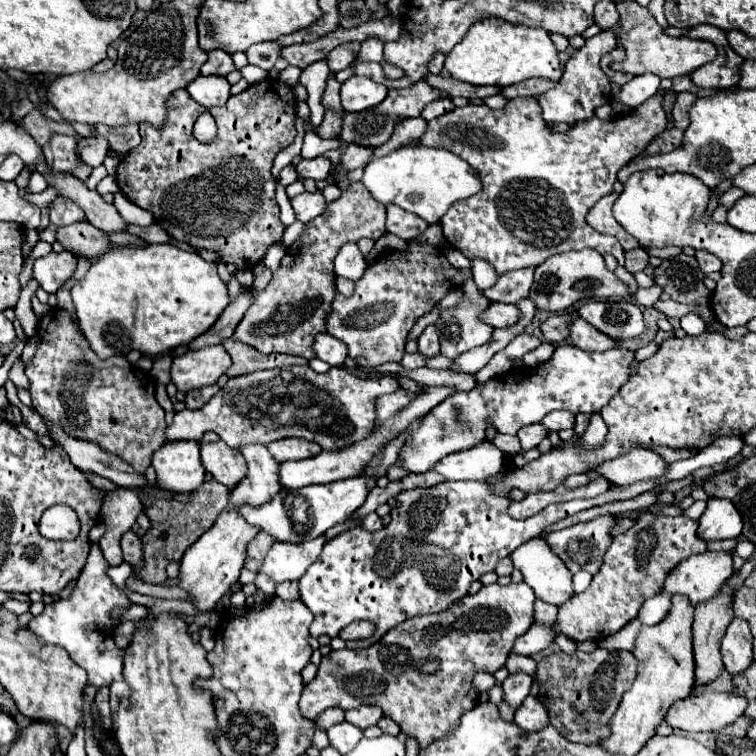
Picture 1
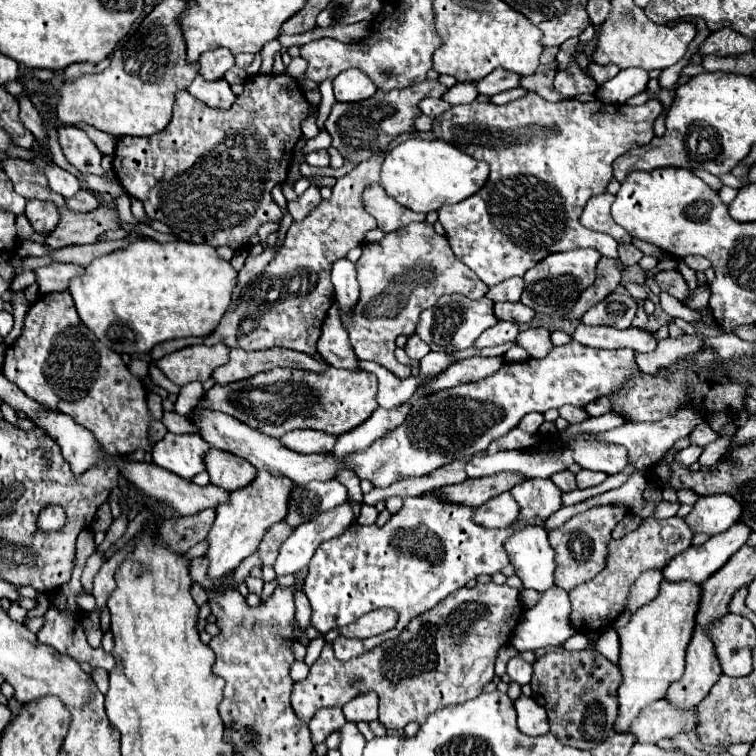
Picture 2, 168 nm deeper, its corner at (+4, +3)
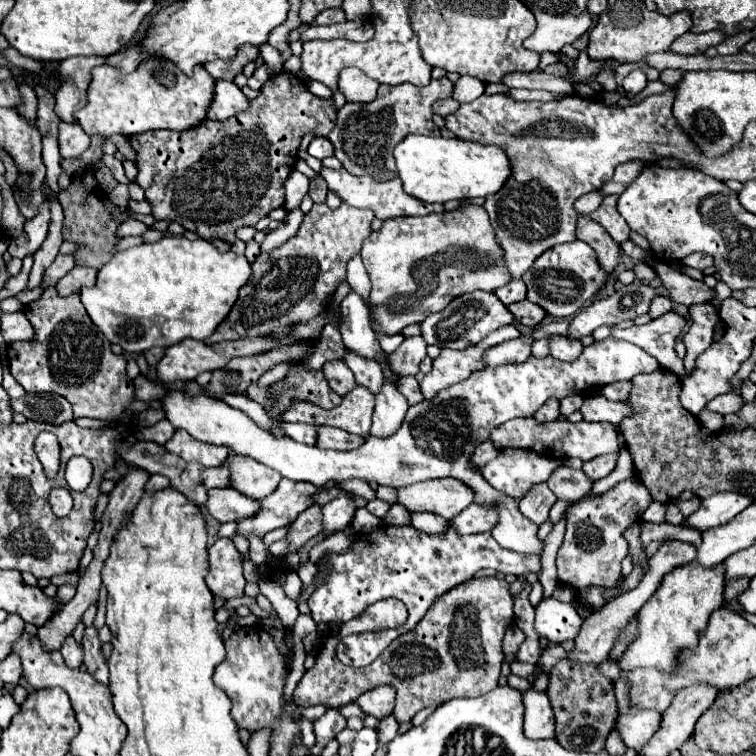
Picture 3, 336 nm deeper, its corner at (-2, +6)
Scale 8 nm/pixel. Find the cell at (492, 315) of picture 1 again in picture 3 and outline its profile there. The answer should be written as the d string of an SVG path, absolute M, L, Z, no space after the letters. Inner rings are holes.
M520 301L520 303L512 303L508 307L512 311L512 315L516 317L516 321L520 321L526 327L536 327L540 325L540 321L546 317L546 311L540 305L534 305L530 301Z

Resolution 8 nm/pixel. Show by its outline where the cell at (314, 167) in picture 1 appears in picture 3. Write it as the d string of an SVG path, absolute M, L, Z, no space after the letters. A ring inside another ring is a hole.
M316 137L316 139L312 139L312 143L308 147L308 153L316 159L324 159L324 157L334 155L334 147L330 145L330 141L326 137Z

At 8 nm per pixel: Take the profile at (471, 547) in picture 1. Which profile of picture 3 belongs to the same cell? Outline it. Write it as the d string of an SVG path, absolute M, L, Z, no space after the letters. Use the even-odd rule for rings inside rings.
M380 525L372 533L362 535L358 541L354 541L348 553L326 553L326 559L332 563L332 573L308 601L312 619L316 623L350 621L358 617L368 605L386 597L400 599L408 607L408 621L402 627L358 633L352 637L344 637L338 643L338 659L350 667L370 665L398 635L414 629L414 625L424 617L436 597L444 595L454 585L472 579L476 571L494 569L502 575L540 575L542 571L538 555L506 551L490 537L490 533L458 535L450 525L446 535L426 535L414 527Z

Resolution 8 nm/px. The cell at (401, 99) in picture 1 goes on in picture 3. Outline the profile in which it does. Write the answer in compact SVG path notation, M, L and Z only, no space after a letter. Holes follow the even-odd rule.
M446 77L432 79L428 87L416 87L412 83L402 83L396 87L380 85L378 97L372 103L346 103L338 109L338 121L330 131L328 139L336 149L336 157L344 169L352 175L368 175L376 181L388 181L398 177L394 163L394 147L412 133L420 135L440 135L440 129L432 121L432 103L438 99L452 97L454 85Z

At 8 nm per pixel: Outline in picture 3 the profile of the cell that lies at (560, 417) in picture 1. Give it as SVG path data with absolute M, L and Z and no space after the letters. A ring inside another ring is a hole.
M604 395L586 397L580 411L584 415L584 421L606 421L612 425L618 425L624 417L632 417L634 413L628 401L610 401Z

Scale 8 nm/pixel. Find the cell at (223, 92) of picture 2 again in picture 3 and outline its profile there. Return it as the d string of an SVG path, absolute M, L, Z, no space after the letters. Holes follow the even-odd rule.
M216 81L214 101L210 105L208 119L224 121L246 109L248 109L248 99L232 81Z

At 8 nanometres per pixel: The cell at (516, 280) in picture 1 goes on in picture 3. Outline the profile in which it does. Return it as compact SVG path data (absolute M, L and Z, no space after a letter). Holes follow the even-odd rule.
M512 279L508 285L500 287L500 291L496 289L494 291L496 297L504 303L504 305L510 305L510 303L516 303L516 301L524 301L527 297L527 287L524 285L522 279Z

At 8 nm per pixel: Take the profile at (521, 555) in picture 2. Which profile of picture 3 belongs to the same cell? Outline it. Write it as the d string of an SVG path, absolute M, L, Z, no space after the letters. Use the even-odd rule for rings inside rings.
M608 337L588 345L582 355L568 363L554 357L530 357L524 363L500 365L476 371L466 381L442 389L432 401L422 401L412 405L402 421L402 427L384 439L366 437L366 443L354 451L324 451L318 447L308 447L296 443L294 439L276 439L270 433L262 431L246 413L226 405L220 399L206 395L188 395L186 391L170 389L162 401L162 411L166 419L176 427L188 431L194 439L214 445L226 445L236 455L248 455L272 469L282 477L292 481L308 481L316 487L326 485L326 481L344 481L350 477L360 477L364 481L376 481L378 485L400 489L416 481L452 477L462 481L474 491L476 505L494 505L498 509L498 523L492 529L492 537L510 551L518 553L542 553L542 541L536 539L538 525L526 519L516 499L492 489L480 471L472 465L472 455L478 443L486 441L494 427L506 423L514 417L532 417L540 405L550 397L564 399L572 393L588 393L592 387L608 385L614 381L628 381L640 373L652 373L660 365L658 361L636 347L634 343Z

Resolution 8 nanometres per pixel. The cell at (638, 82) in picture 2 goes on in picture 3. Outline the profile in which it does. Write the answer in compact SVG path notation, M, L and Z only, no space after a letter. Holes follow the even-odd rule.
M634 69L634 71L630 71L630 75L624 79L622 89L628 91L628 93L640 93L640 91L646 87L646 83L648 83L648 79L646 79L644 71L642 71L642 69Z

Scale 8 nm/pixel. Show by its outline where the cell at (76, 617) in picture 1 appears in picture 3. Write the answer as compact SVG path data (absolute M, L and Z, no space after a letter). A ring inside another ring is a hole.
M68 637L60 649L64 661L68 667L80 667L82 665L82 647L76 645L76 641L72 637Z

